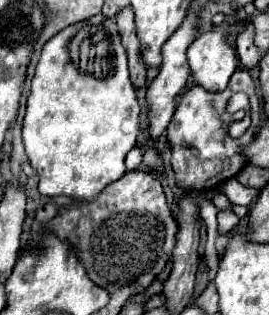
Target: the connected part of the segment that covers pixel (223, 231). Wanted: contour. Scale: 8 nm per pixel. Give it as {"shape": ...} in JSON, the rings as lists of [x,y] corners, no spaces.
{"shape":[[[222,209],[222,211],[218,211],[218,233],[220,235],[228,235],[228,233],[232,233],[232,229],[238,225],[238,217],[236,217],[236,213],[232,211],[232,209]]]}

